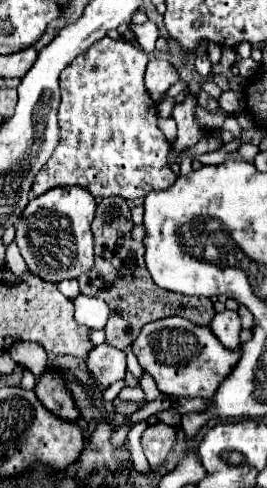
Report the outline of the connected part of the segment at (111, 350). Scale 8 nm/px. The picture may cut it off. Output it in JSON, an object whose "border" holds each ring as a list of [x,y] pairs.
{"border":[[[106,343],[94,347],[84,363],[90,371],[92,387],[100,391],[108,389],[114,381],[120,381],[126,375],[126,353]]]}

